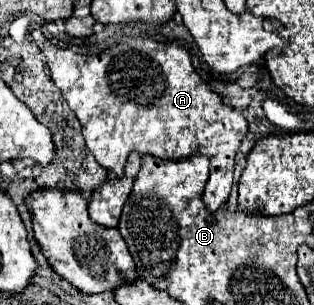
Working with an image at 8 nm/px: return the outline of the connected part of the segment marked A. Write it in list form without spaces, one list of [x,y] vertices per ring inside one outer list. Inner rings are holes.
[[[32,30],[32,36],[46,56],[52,80],[62,90],[64,100],[80,120],[86,146],[94,154],[98,164],[102,164],[110,174],[122,176],[126,158],[132,150],[140,152],[142,156],[152,154],[166,160],[180,160],[188,154],[204,154],[210,158],[210,178],[206,182],[208,210],[216,212],[228,200],[232,190],[234,156],[248,132],[248,122],[240,110],[226,106],[222,102],[222,96],[200,78],[200,74],[192,66],[190,54],[178,42],[156,42],[144,36],[124,36],[102,54],[86,56],[68,48],[54,46],[44,38],[40,30]]]

